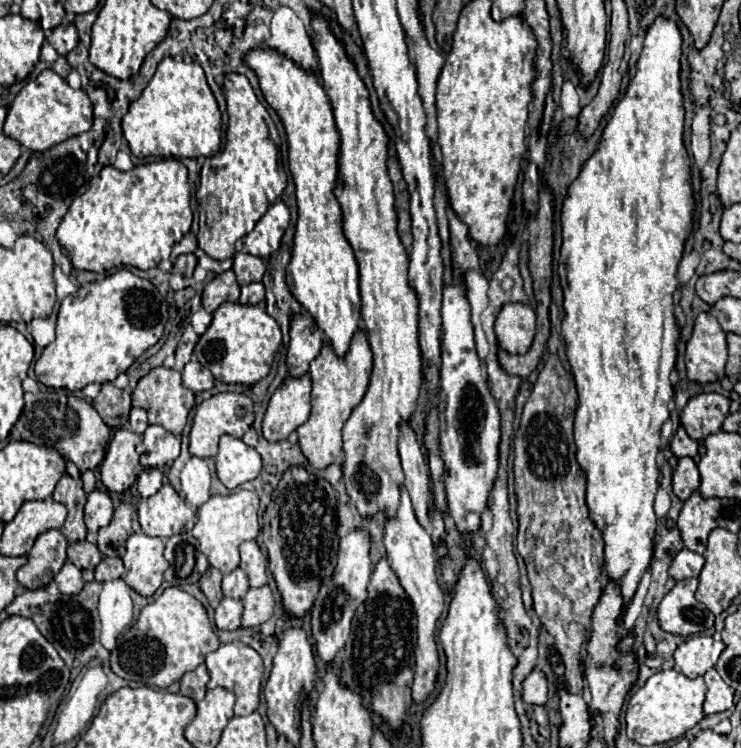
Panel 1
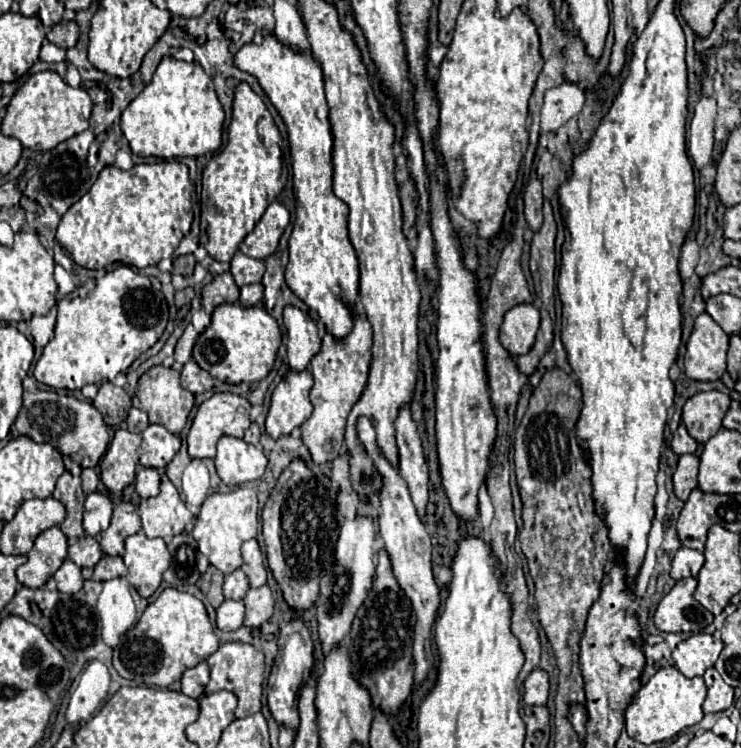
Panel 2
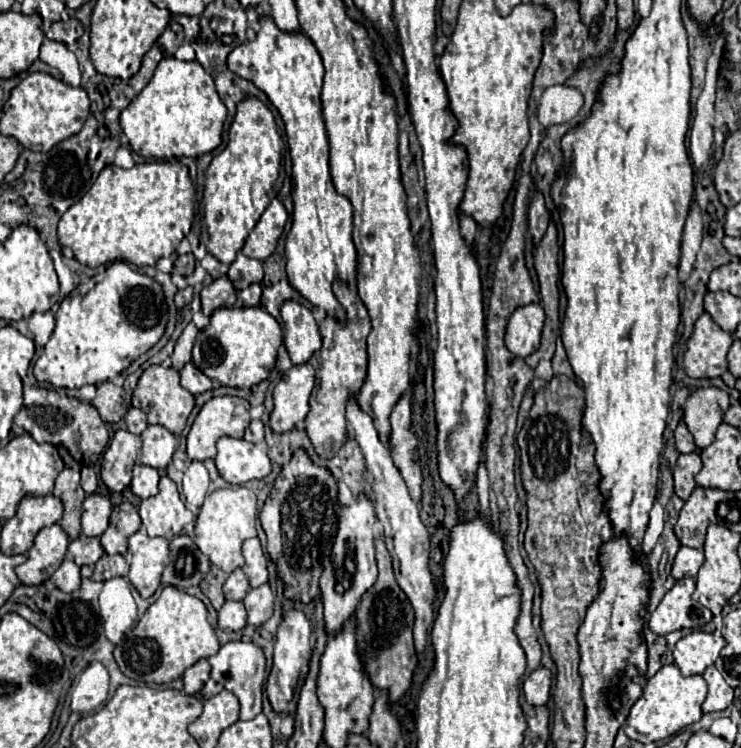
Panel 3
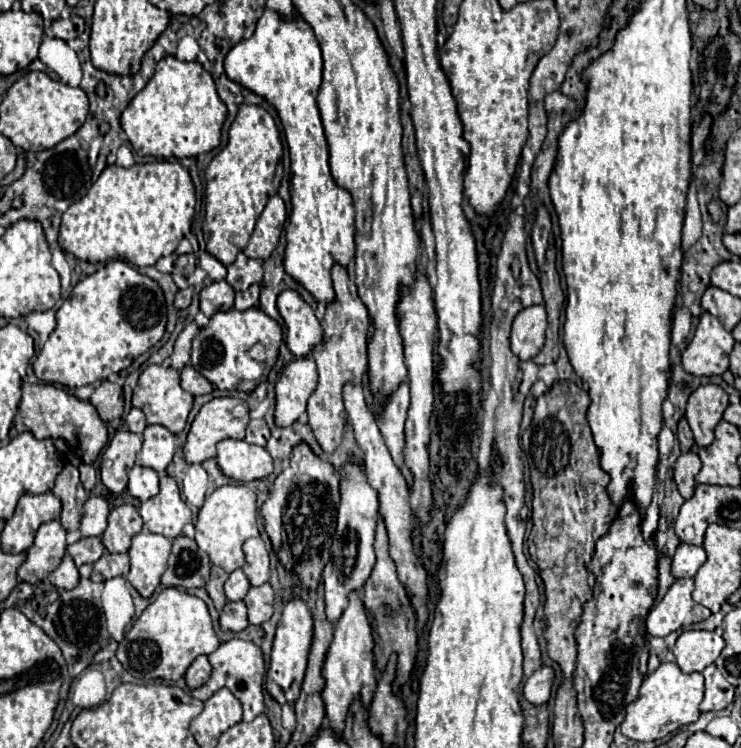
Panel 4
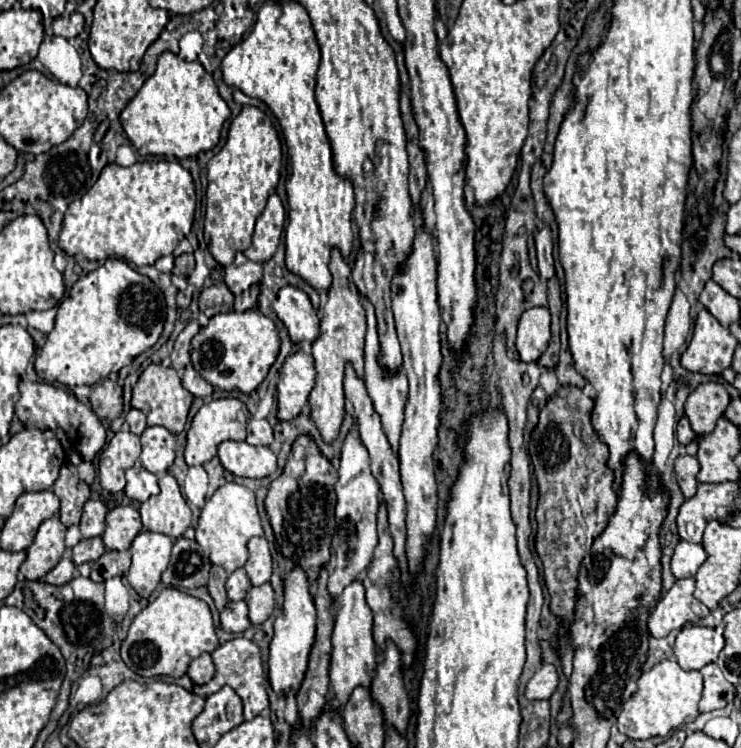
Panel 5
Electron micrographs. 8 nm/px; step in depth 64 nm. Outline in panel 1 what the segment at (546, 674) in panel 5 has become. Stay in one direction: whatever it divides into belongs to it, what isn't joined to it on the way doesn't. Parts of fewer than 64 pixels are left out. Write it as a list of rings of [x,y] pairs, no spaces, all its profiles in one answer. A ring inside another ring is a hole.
[[[532,670],[524,680],[522,698],[526,704],[546,704],[548,700],[548,682],[542,670]]]

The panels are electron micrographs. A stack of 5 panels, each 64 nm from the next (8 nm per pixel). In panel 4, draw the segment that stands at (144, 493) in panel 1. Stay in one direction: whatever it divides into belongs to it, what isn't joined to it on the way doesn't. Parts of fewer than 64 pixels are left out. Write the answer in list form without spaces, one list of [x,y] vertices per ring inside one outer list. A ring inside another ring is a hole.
[[[136,464],[130,472],[128,472],[128,488],[126,492],[134,498],[138,498],[140,502],[152,498],[158,494],[158,474],[152,470],[152,468],[146,468],[146,466],[140,466]]]

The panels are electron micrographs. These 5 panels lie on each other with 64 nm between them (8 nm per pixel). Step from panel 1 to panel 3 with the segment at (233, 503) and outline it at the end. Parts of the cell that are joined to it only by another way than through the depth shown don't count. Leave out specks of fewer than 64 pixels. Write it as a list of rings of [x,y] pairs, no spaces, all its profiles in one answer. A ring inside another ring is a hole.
[[[246,486],[214,490],[212,494],[206,496],[206,500],[198,512],[198,518],[196,518],[194,540],[196,540],[198,548],[210,558],[210,564],[222,568],[226,574],[244,566],[242,542],[246,538],[256,536],[256,514],[258,514],[256,494]]]

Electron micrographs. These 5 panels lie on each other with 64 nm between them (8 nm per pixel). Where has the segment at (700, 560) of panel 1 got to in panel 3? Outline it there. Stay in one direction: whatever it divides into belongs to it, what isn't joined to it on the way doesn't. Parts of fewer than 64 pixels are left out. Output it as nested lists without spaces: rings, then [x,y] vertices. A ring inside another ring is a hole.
[[[680,546],[676,558],[674,558],[674,566],[672,566],[672,576],[676,580],[686,578],[686,576],[696,576],[696,572],[700,570],[700,566],[704,564],[704,552],[698,548],[690,548],[690,546]]]

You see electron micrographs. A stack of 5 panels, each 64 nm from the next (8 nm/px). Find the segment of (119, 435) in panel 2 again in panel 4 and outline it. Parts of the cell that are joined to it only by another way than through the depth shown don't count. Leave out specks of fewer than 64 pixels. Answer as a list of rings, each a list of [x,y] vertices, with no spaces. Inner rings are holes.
[[[118,430],[106,446],[100,460],[100,478],[110,492],[124,492],[128,484],[128,472],[136,462],[142,448],[142,436],[128,430]]]

